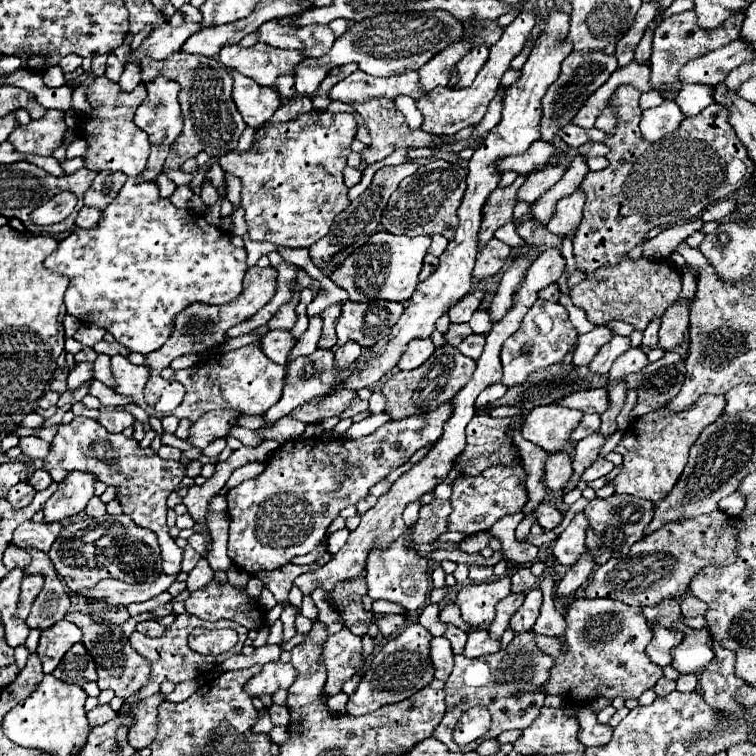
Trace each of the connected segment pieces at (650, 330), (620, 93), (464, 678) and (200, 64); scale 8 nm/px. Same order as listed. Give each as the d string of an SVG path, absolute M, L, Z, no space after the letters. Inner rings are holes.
M651 321L649 323L649 327L645 329L645 333L643 333L643 343L641 343L641 347L655 347L657 345L657 333L659 333L659 325L661 325L661 321Z
M623 85L611 97L611 109L617 117L615 133L605 133L597 127L583 129L579 125L565 125L561 139L567 145L581 145L587 141L601 141L609 147L605 155L609 167L587 173L581 187L585 191L583 219L573 239L573 255L577 269L589 273L601 265L617 263L627 251L645 241L645 233L653 227L667 227L683 223L711 203L727 197L753 175L753 161L729 127L729 109L721 103L711 103L695 117L685 117L677 133L663 137L657 143L647 143L639 131L641 109L639 91Z
M529 631L529 633L525 633L525 637L513 639L507 645L507 649L501 649L493 655L485 655L479 659L467 659L463 655L455 655L453 673L447 677L445 687L443 687L445 695L447 695L447 699L445 699L447 711L445 711L443 721L439 723L439 727L433 733L433 737L437 737L441 743L445 743L449 747L449 751L475 751L481 745L481 741L497 737L507 729L527 729L537 719L543 699L545 699L543 693L523 693L519 699L509 697L509 693L513 693L513 689L521 689L521 685L541 685L541 681L547 681L547 677L549 677L549 665L553 665L553 661L549 661L549 657L545 657L533 645L533 637L535 637L535 633ZM475 705L489 709L489 713L493 717L493 725L481 739L477 739L469 745L463 745L463 747L455 745L453 729L455 729L457 721L461 719L461 715Z
M185 51L171 53L163 61L143 57L141 59L141 81L151 83L159 75L163 75L171 81L177 81L181 85L179 105L181 105L183 123L185 123L181 135L175 139L173 147L169 149L163 171L177 186L189 185L193 175L181 171L181 163L189 157L195 157L201 151L209 153L213 159L217 159L229 151L235 151L237 141L247 125L241 119L241 115L237 113L237 107L233 105L233 99L231 99L233 79L229 77L229 71L219 61L205 57L205 55L189 55Z

